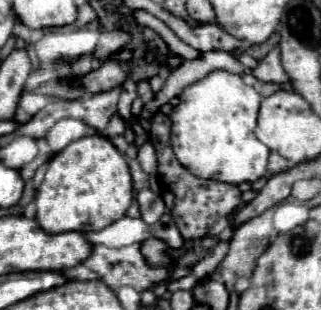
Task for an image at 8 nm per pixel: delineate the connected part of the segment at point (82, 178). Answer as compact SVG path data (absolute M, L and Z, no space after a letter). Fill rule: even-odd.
M91 134L57 152L49 164L43 184L37 190L37 222L49 234L103 230L125 216L133 202L131 172L125 156L107 136Z

